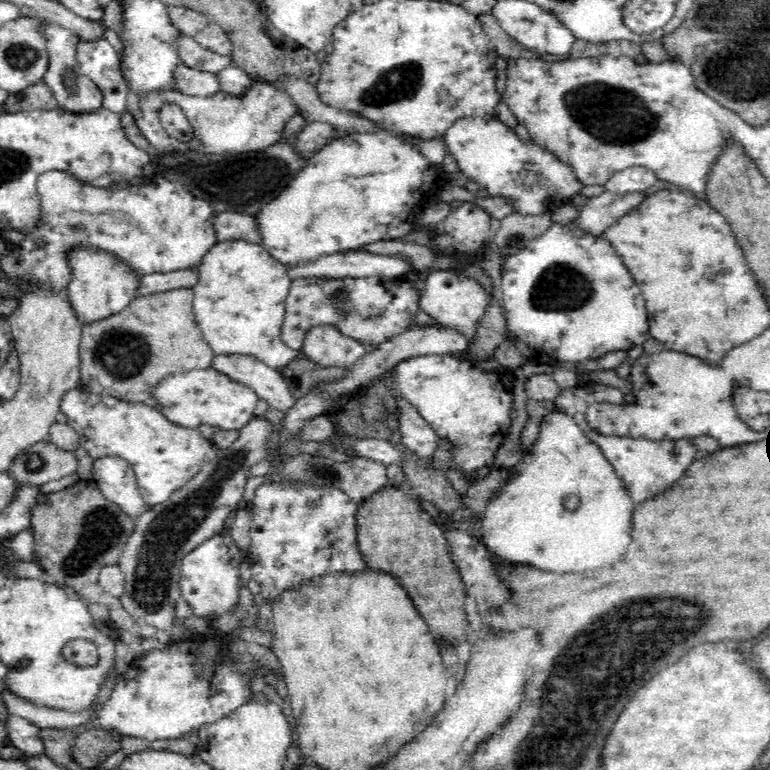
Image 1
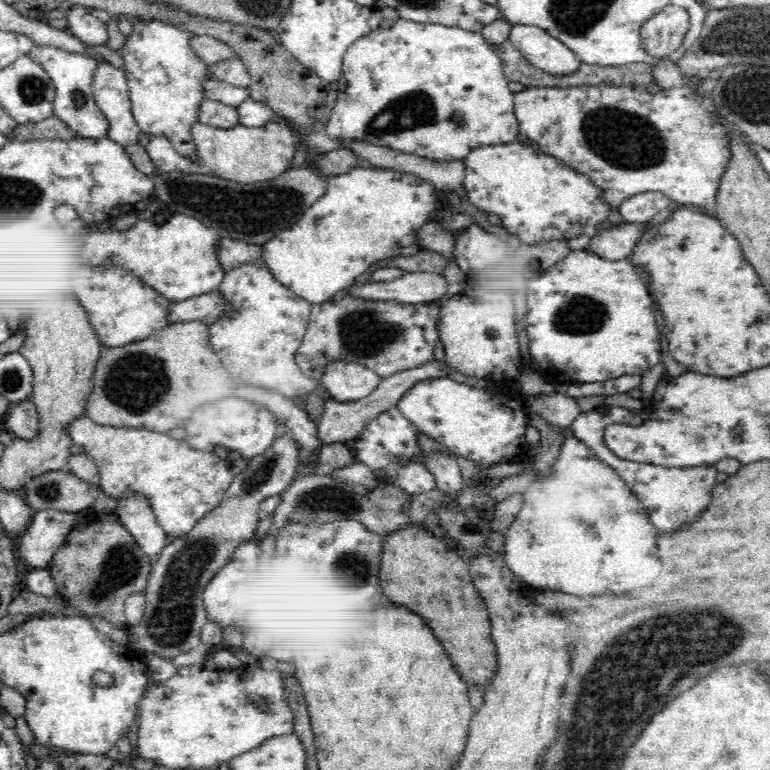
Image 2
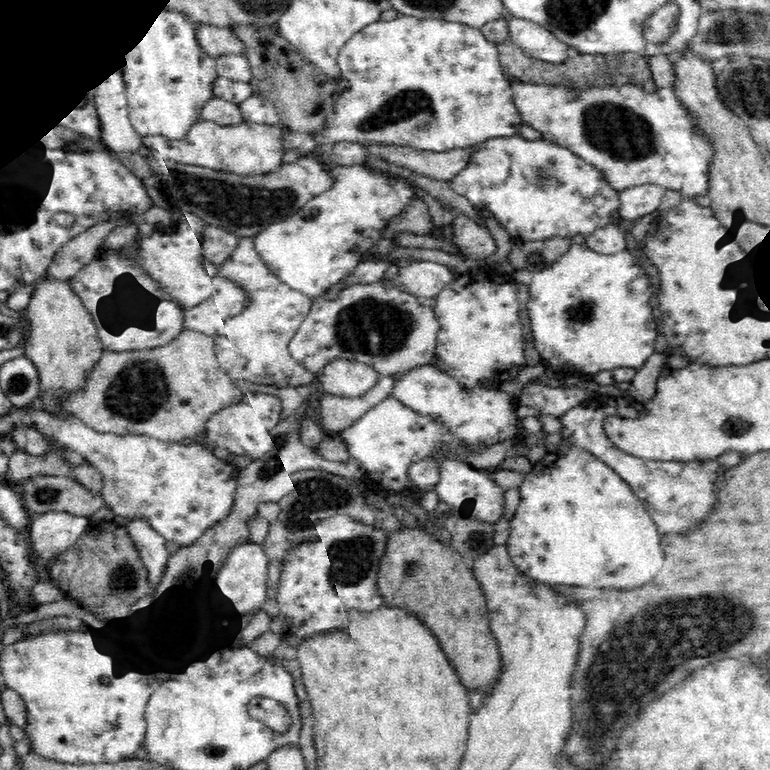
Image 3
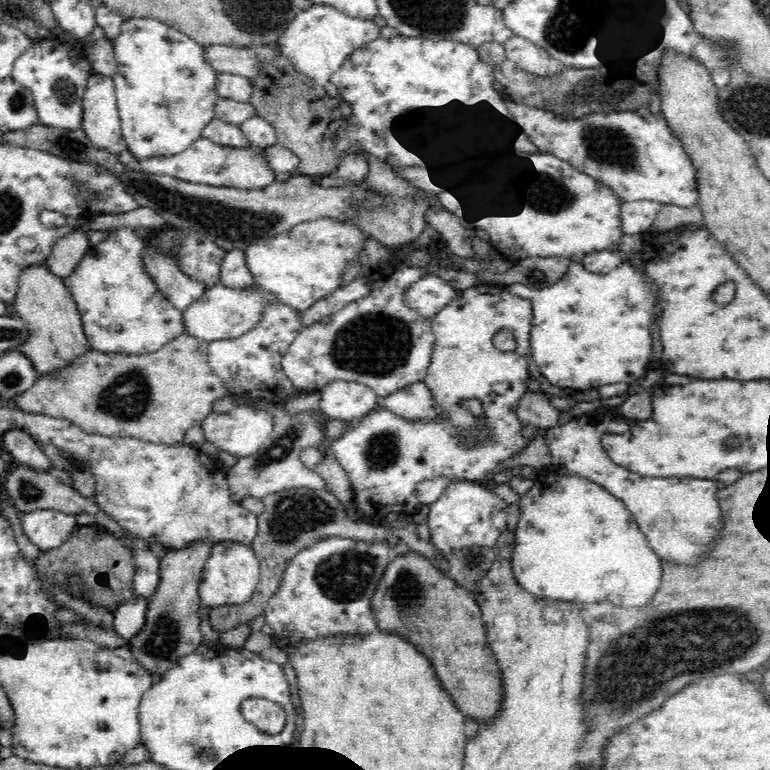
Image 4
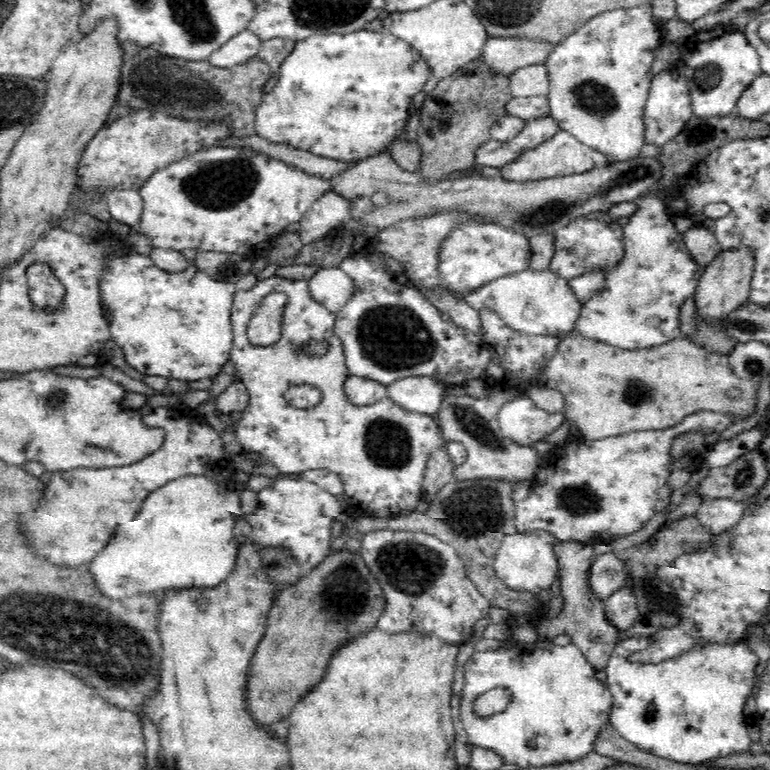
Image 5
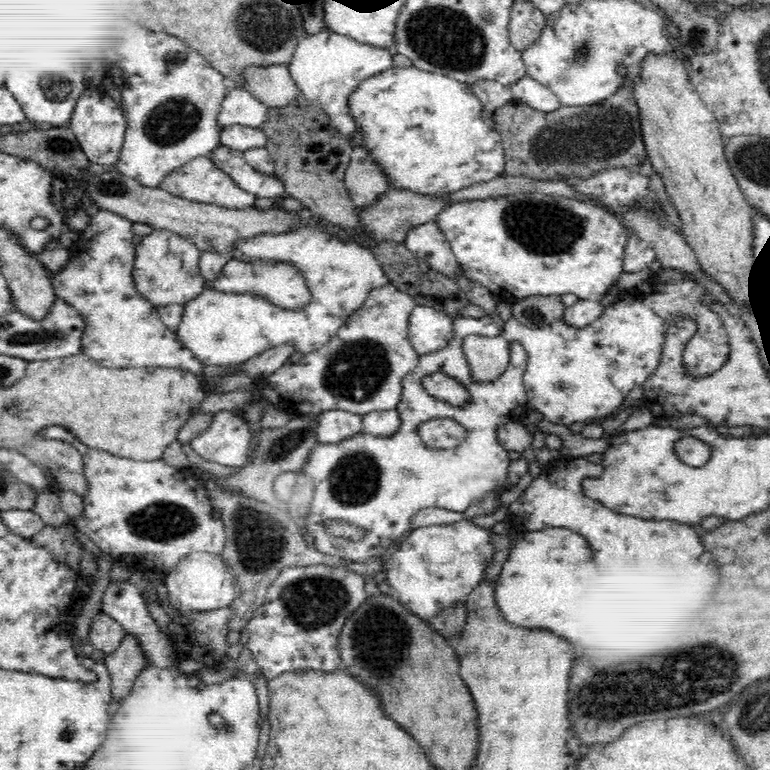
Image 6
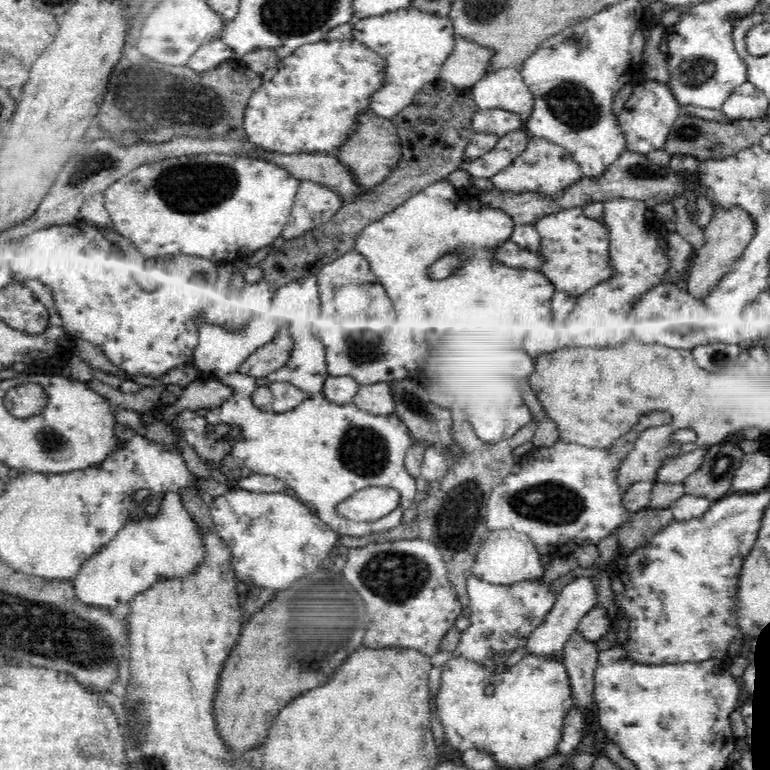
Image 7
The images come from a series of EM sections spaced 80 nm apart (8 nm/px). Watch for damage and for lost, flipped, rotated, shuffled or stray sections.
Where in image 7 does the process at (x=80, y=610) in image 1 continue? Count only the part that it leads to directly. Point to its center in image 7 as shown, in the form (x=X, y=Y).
(x=672, y=721)

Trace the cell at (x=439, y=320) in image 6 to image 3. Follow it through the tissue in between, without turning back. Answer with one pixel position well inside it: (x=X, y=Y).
(x=427, y=279)

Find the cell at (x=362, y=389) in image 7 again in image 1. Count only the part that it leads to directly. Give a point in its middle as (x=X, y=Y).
(x=325, y=346)

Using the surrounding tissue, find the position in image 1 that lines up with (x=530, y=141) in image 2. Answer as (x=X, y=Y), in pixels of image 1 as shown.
(x=516, y=117)

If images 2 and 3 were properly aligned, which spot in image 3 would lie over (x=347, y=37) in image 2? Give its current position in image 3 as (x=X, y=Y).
(x=344, y=30)

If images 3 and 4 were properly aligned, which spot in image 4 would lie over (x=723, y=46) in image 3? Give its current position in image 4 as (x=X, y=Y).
(x=718, y=62)

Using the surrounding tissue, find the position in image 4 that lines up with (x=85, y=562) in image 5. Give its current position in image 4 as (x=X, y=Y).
(x=669, y=572)

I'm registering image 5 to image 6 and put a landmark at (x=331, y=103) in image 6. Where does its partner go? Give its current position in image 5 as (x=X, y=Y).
(x=436, y=72)

